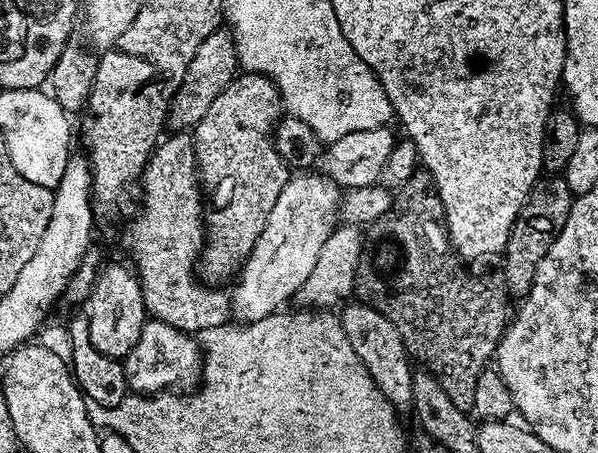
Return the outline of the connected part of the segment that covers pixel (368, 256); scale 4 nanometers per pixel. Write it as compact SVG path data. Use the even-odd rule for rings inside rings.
M425 169L415 171L414 176L409 181L403 183L397 188L396 194L392 199L392 206L388 213L384 213L384 217L380 217L375 223L369 224L368 230L364 235L364 246L362 248L362 259L358 262L358 272L354 274L353 294L356 296L357 302L367 303L372 309L376 309L380 313L384 313L384 317L388 317L388 321L392 321L392 325L396 325L400 337L406 346L406 354L410 356L415 364L421 365L425 370L433 373L436 381L440 381L440 389L444 389L444 393L452 399L456 409L470 413L472 412L472 401L476 397L476 381L480 377L482 371L487 370L489 359L495 358L495 351L498 343L502 339L508 326L508 311L506 315L506 299L508 300L508 292L497 278L485 279L482 275L469 275L466 271L457 271L454 268L456 264L455 256L452 254L452 248L446 233L446 224L442 213L442 202L437 191L432 186L430 174Z

